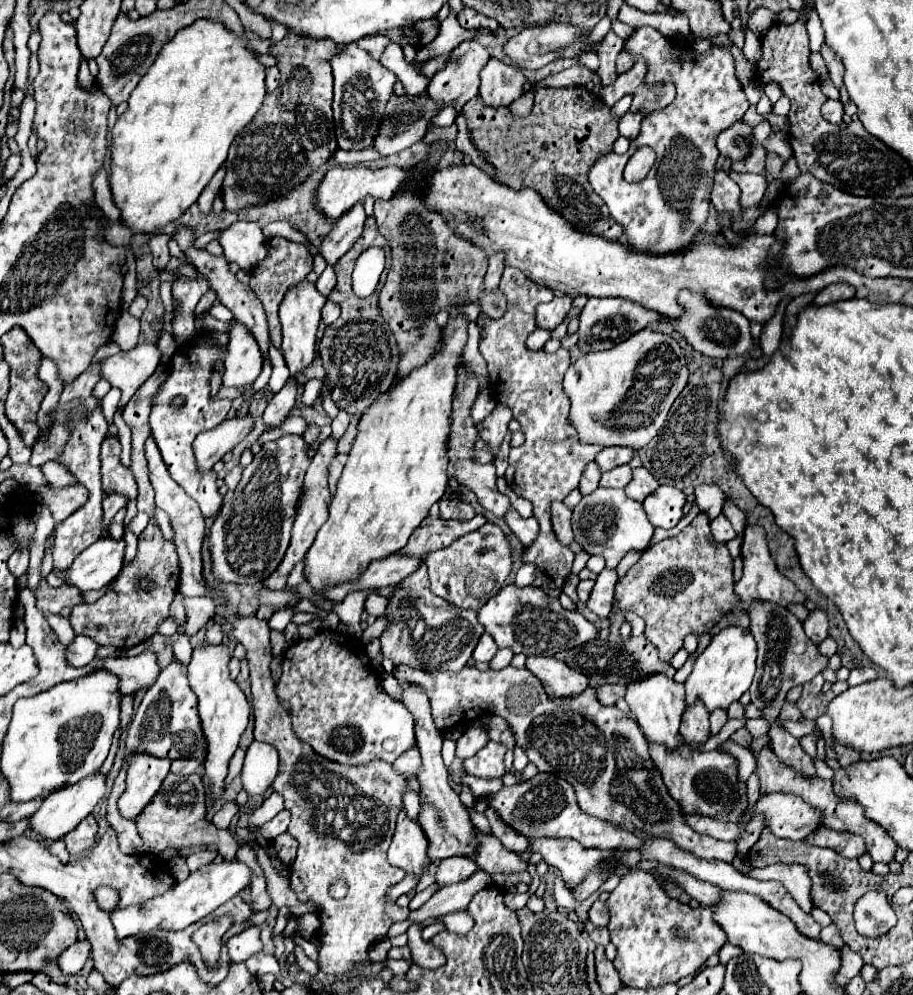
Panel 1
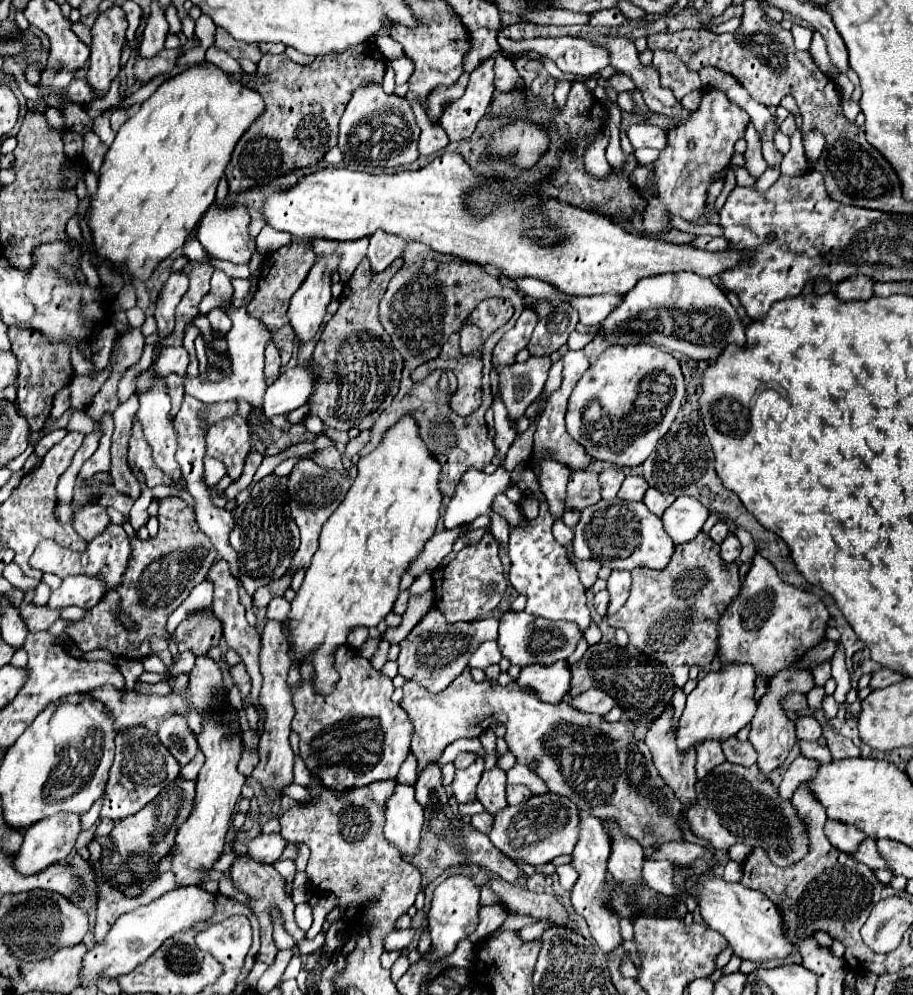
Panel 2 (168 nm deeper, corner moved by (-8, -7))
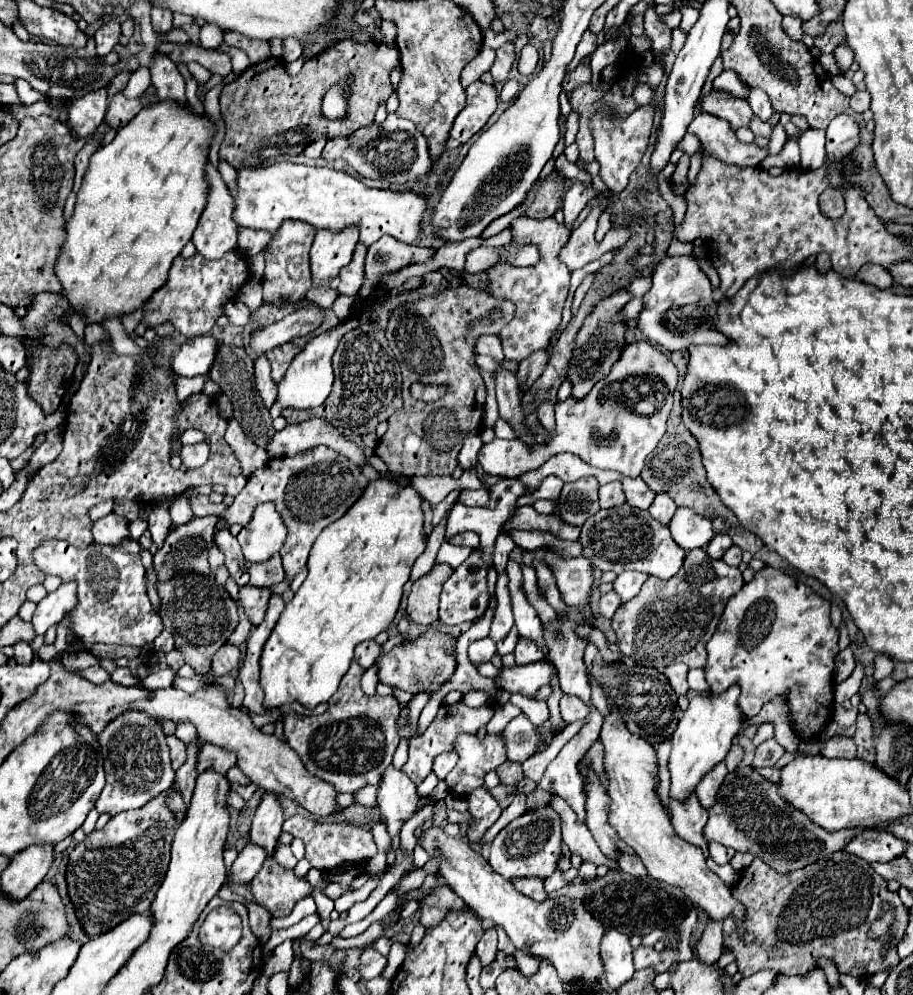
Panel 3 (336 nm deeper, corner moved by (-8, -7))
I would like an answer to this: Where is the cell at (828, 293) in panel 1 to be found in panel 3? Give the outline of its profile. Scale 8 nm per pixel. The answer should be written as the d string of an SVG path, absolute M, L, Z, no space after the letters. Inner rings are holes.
M867 263L867 267L863 267L859 273L857 273L857 279L865 281L865 283L871 283L879 289L887 289L891 287L891 275L885 267L879 267L875 263Z

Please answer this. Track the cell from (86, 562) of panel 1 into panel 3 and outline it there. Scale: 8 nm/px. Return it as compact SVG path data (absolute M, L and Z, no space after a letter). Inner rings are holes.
M65 583L57 591L49 593L43 601L37 603L35 615L31 619L35 635L45 635L49 627L61 623L63 615L67 615L75 607L75 603L77 603L75 583Z

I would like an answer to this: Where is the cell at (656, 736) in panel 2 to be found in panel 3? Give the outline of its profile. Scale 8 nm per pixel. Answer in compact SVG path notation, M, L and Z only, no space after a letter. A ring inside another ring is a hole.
M691 795L687 803L675 803L675 799L671 799L671 813L673 813L671 817L673 831L687 843L697 845L705 853L705 857L709 857L707 839L703 837L703 827L709 815L707 809L703 809L701 803L695 799L695 795Z

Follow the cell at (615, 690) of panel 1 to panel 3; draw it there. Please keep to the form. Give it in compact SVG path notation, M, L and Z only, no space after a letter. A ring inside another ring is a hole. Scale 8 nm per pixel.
M563 695L561 697L561 717L565 723L573 723L577 719L583 719L583 715L587 715L587 707L583 707L583 703L579 703L579 699Z

